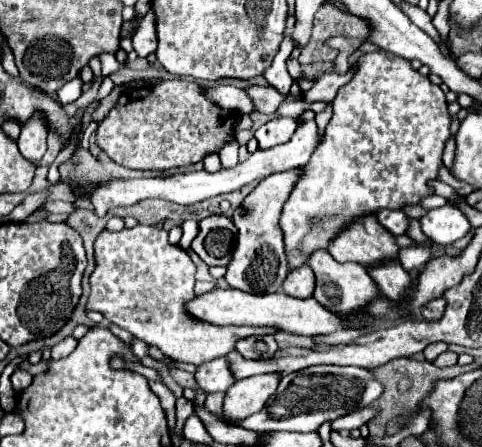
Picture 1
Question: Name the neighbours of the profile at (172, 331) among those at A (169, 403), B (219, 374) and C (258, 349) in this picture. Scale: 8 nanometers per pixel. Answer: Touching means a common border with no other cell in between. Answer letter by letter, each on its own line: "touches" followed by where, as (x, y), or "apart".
A: apart
B: touches (211, 361)
C: touches (250, 335)

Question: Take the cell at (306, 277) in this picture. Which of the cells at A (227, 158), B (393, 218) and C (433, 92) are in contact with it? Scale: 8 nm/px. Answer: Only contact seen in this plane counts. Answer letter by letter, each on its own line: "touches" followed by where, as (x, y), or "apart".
A: apart
B: apart
C: touches (296, 266)

